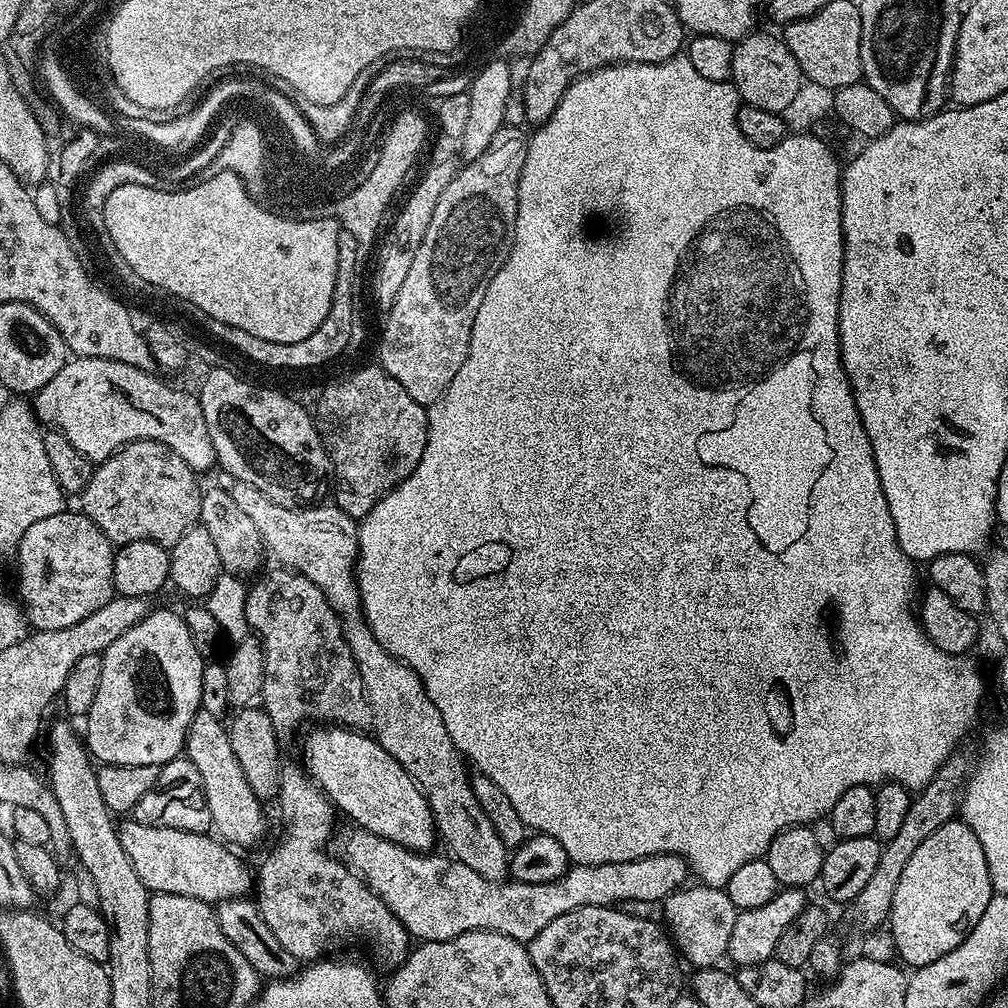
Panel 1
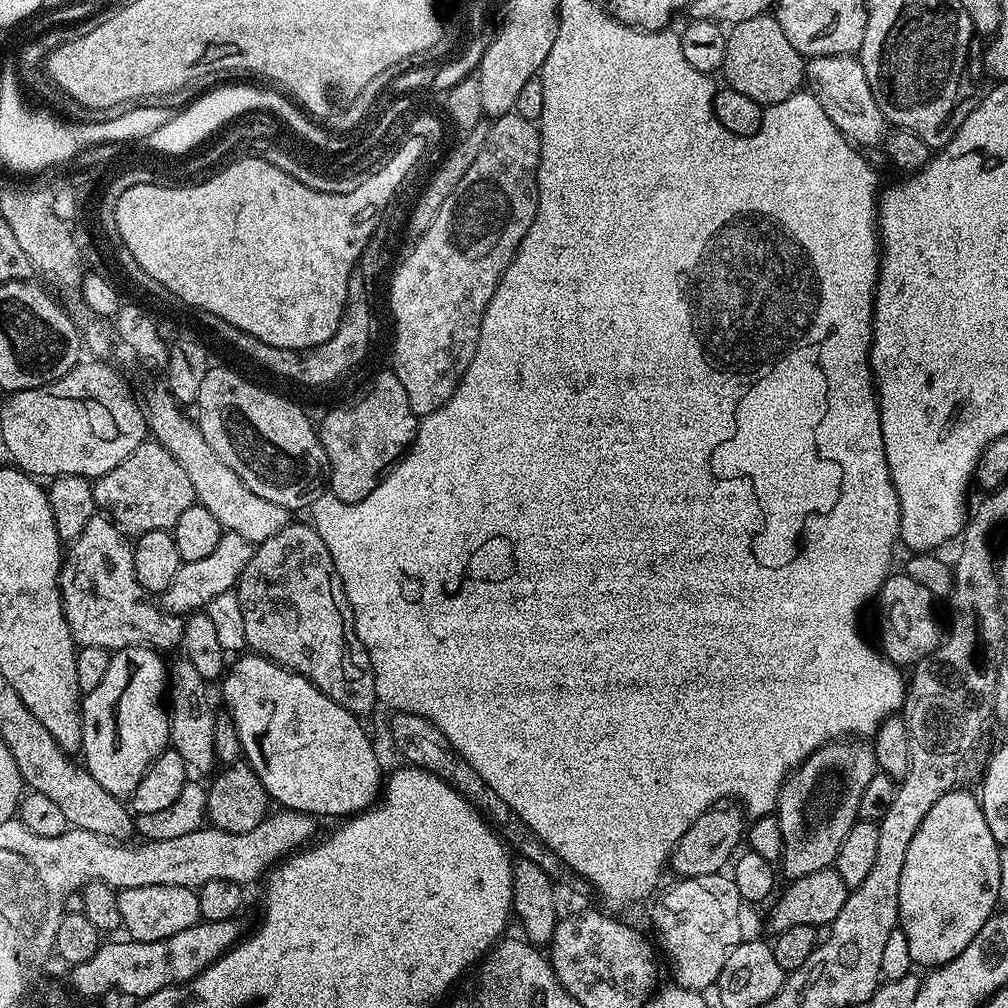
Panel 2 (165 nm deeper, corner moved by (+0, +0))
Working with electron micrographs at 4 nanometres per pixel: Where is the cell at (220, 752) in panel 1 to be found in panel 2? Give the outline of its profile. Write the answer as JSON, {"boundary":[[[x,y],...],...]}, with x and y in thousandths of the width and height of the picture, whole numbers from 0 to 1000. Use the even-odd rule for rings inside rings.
{"boundary":[[[176,655],[176,659],[169,663],[169,738],[177,748],[181,748],[191,767],[206,766],[216,758],[212,744],[215,703],[210,702],[210,687],[206,684],[209,682],[187,655]]]}

